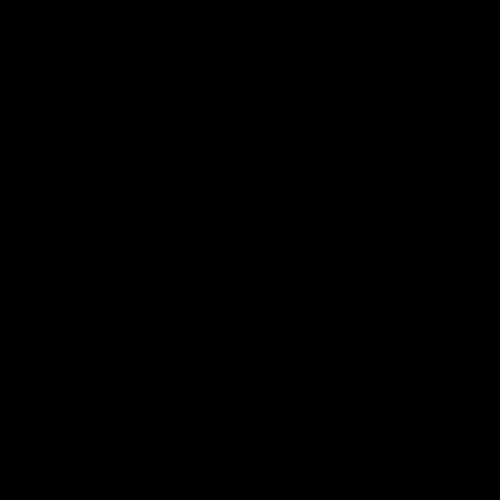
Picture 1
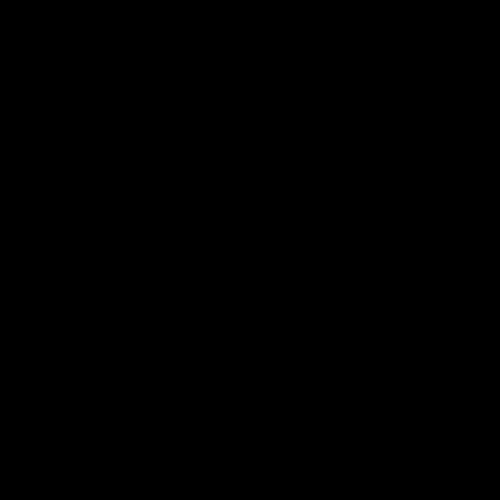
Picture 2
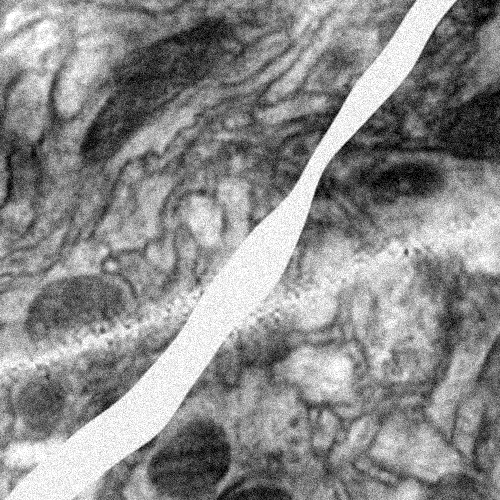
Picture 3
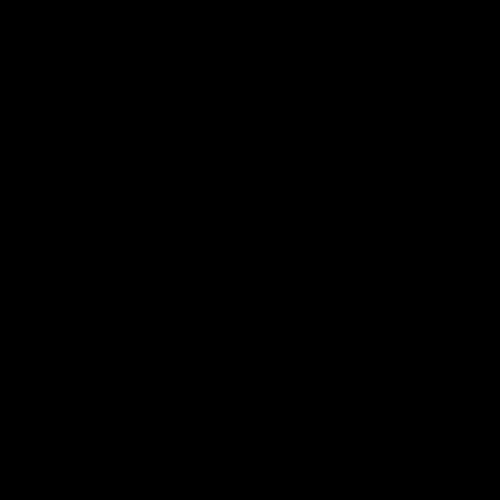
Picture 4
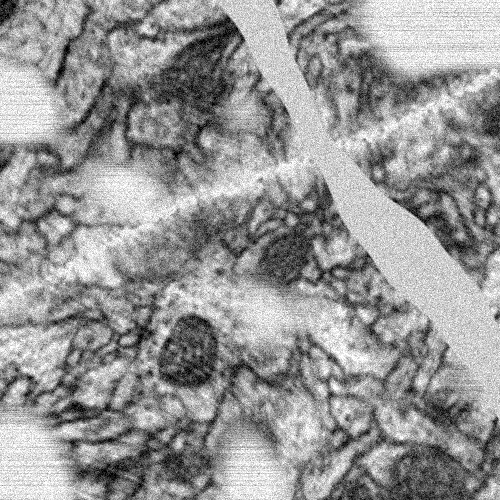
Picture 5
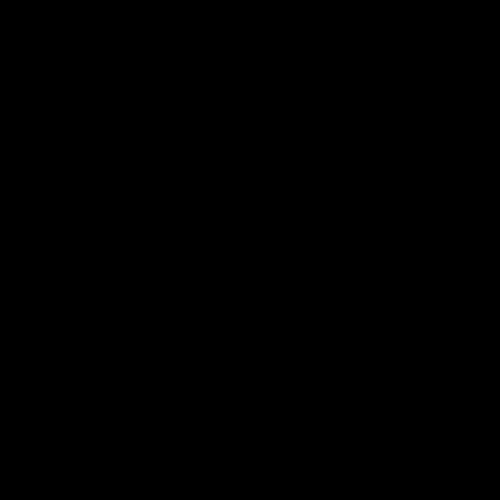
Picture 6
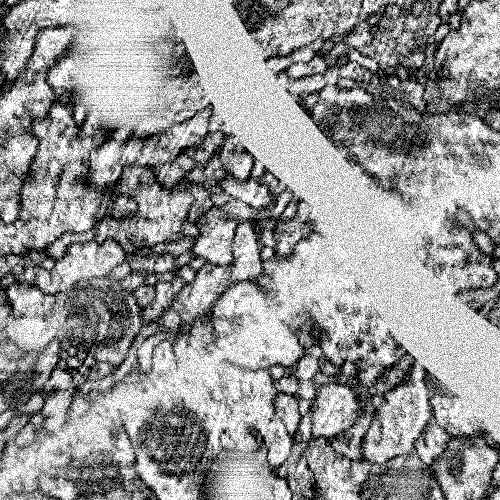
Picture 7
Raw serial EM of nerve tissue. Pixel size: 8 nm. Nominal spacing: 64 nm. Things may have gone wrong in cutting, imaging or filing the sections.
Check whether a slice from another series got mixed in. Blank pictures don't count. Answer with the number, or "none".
none

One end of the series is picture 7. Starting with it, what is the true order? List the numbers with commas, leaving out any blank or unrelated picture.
7, 3, 5

